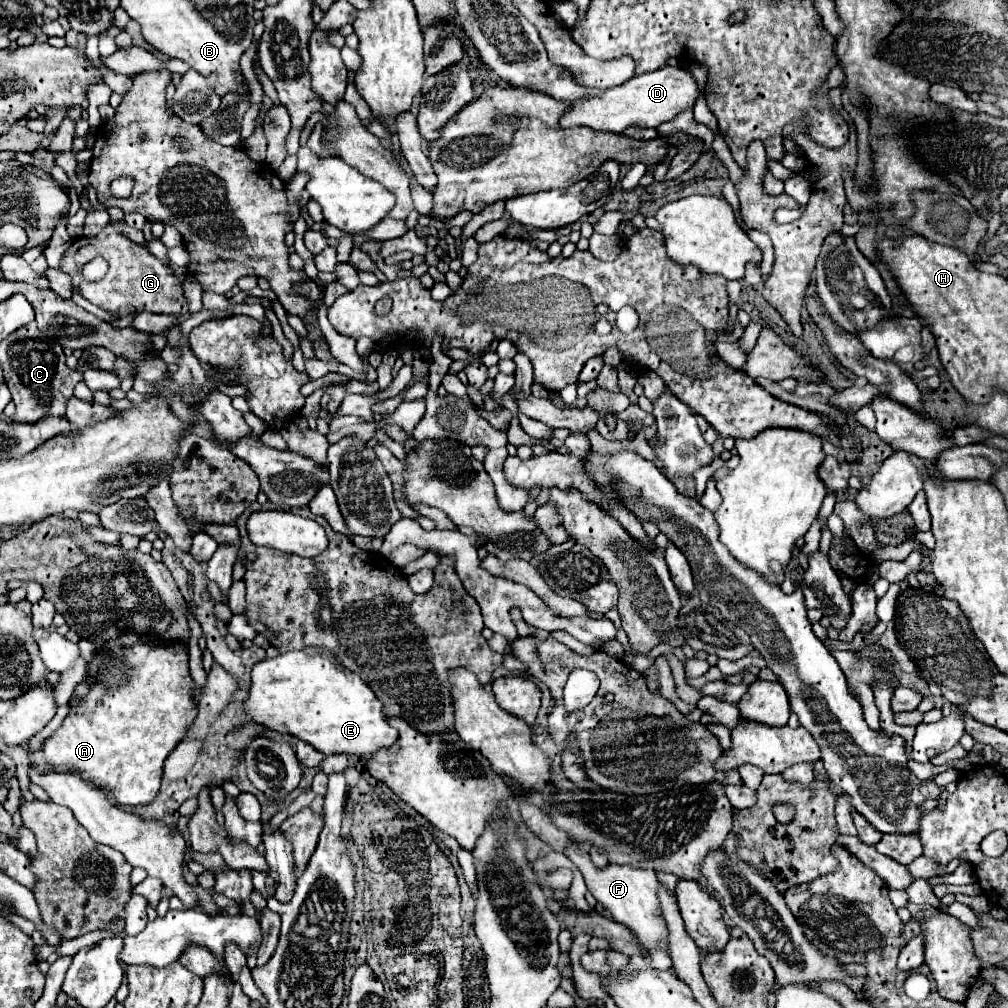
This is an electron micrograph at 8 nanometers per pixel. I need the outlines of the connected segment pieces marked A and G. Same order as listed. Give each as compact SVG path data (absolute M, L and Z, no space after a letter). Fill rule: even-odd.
M125 630L117 642L111 640L95 646L93 658L87 664L87 678L93 682L89 694L71 696L69 714L59 730L45 740L43 752L47 764L61 772L81 774L85 780L111 792L119 806L133 808L139 804L149 804L159 792L165 758L175 750L197 716L195 682L189 676L187 646L179 642L165 646L159 638L147 638L133 630ZM119 672L127 672L129 680L119 688L105 686L105 682L119 682Z
M107 224L97 236L85 238L79 244L73 244L61 262L61 270L71 274L73 284L81 290L81 296L85 296L91 304L99 306L101 310L115 314L117 318L129 316L133 312L145 312L145 310L157 312L157 314L179 314L179 316L189 312L187 298L183 294L183 284L175 276L175 270L169 264L157 260L145 246L137 246L135 242L121 236L111 224ZM97 256L107 260L109 270L105 278L87 282L81 276L81 270L89 260Z

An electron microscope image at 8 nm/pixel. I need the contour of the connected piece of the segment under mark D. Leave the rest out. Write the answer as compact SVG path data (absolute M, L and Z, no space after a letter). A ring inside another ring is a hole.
M665 66L643 76L633 76L621 86L599 92L585 100L573 102L569 112L563 116L563 126L589 126L603 132L623 132L629 126L639 128L657 128L663 122L673 120L677 114L695 106L697 98L703 96L703 90L697 86L693 74L679 66Z

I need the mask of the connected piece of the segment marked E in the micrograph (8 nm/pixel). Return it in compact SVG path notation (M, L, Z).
M323 648L287 652L287 654L279 654L277 658L265 658L257 662L251 670L251 688L245 700L245 716L247 722L305 740L325 756L355 754L355 756L369 758L377 750L389 748L397 740L397 730L387 724L387 718L381 712L379 698L371 692L371 688L353 672L341 668L335 656L331 656Z

